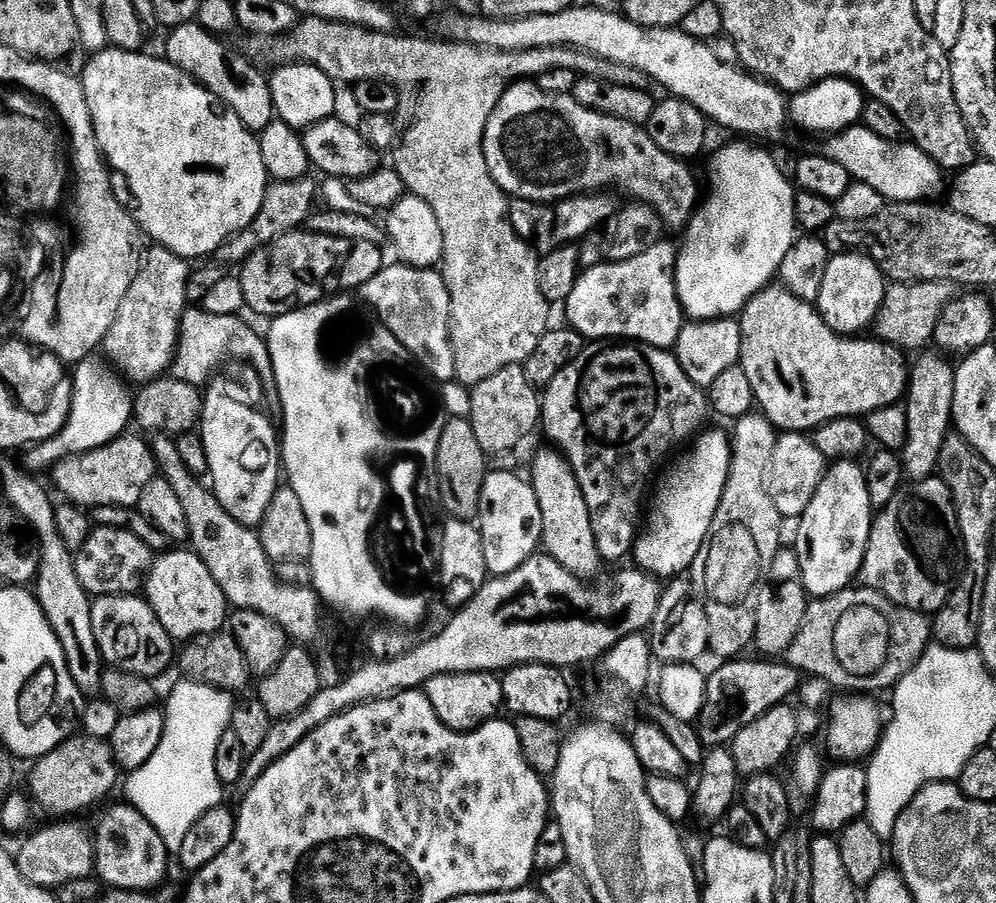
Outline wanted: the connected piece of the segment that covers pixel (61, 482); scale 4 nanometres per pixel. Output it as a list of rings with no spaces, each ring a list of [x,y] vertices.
[[[125,434],[101,448],[70,454],[65,460],[59,460],[56,467],[51,469],[50,476],[56,483],[55,491],[60,491],[65,501],[85,510],[98,506],[134,508],[139,505],[142,490],[146,490],[146,486],[157,479],[158,469],[149,441]]]

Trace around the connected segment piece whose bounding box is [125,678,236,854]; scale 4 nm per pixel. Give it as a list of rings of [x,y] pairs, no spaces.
[[[181,679],[172,690],[166,706],[164,705],[164,728],[162,741],[154,750],[153,757],[137,772],[131,773],[126,779],[127,803],[139,810],[146,819],[158,830],[165,842],[169,853],[179,853],[182,841],[190,832],[194,822],[210,809],[219,807],[223,803],[224,785],[218,778],[215,769],[215,755],[218,742],[222,734],[229,731],[232,723],[232,712],[236,702],[233,695],[222,691],[220,688],[211,687],[209,684],[198,683],[196,680]]]

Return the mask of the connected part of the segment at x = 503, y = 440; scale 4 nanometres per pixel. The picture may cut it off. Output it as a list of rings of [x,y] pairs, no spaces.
[[[511,364],[498,374],[471,385],[470,414],[466,418],[474,426],[474,434],[482,450],[489,457],[496,458],[503,452],[512,452],[532,431],[542,424],[542,396],[537,388],[526,378],[523,364]]]

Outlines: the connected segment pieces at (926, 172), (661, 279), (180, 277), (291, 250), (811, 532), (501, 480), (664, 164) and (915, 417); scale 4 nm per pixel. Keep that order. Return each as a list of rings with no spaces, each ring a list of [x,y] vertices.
[[[863,126],[848,128],[844,132],[829,135],[822,154],[845,167],[853,181],[878,190],[886,202],[928,202],[940,192],[945,173],[918,145],[900,140],[878,138],[874,130]]]
[[[661,242],[638,254],[638,258],[583,269],[566,301],[567,323],[588,342],[617,340],[675,349],[678,334],[686,323],[676,289],[677,251],[675,243]]]
[[[152,248],[145,253],[139,273],[119,306],[118,318],[102,345],[109,363],[127,381],[137,384],[159,379],[169,371],[176,354],[181,316],[188,307],[189,263],[165,248]]]
[[[297,230],[280,236],[274,242],[262,246],[245,264],[239,265],[238,275],[242,282],[242,294],[247,311],[257,312],[260,316],[275,318],[285,316],[287,312],[295,312],[297,308],[309,308],[327,300],[329,296],[338,296],[360,289],[380,268],[385,267],[386,259],[380,253],[380,244],[374,242],[354,242],[350,238],[334,238],[323,236],[317,232]]]
[[[856,460],[835,461],[825,471],[818,490],[814,490],[810,504],[795,525],[794,547],[809,597],[838,594],[859,577],[872,533],[874,509],[870,502],[870,490],[866,490],[864,468],[858,465]]]
[[[489,471],[482,486],[482,502],[480,503],[480,515],[478,527],[482,534],[482,550],[486,550],[486,566],[492,576],[505,576],[510,570],[518,570],[522,562],[526,562],[531,556],[537,555],[542,541],[542,510],[538,510],[538,498],[534,494],[531,483],[512,472]]]
[[[521,82],[512,84],[506,90],[506,94],[502,94],[502,98],[498,102],[498,106],[494,110],[494,114],[490,114],[488,125],[486,126],[486,134],[484,135],[484,153],[486,154],[486,166],[490,170],[490,174],[494,178],[494,182],[498,182],[498,186],[509,197],[517,200],[538,200],[541,202],[559,202],[567,196],[582,196],[585,194],[595,194],[601,190],[612,190],[612,187],[621,188],[633,201],[641,204],[649,204],[656,213],[664,220],[665,229],[683,230],[687,228],[692,213],[698,207],[698,196],[696,200],[696,176],[688,169],[689,165],[678,159],[676,156],[666,154],[666,150],[662,150],[658,146],[654,146],[654,142],[649,138],[647,131],[641,125],[631,124],[625,120],[619,120],[613,116],[607,116],[601,112],[590,110],[586,106],[582,106],[575,100],[572,95],[555,96],[554,94],[546,94],[546,90],[539,88],[535,82]]]
[[[924,350],[910,368],[906,411],[908,414],[908,437],[902,449],[904,475],[909,481],[924,480],[940,467],[942,442],[950,434],[952,423],[952,403],[954,402],[954,382],[956,368],[947,355],[936,350]]]

